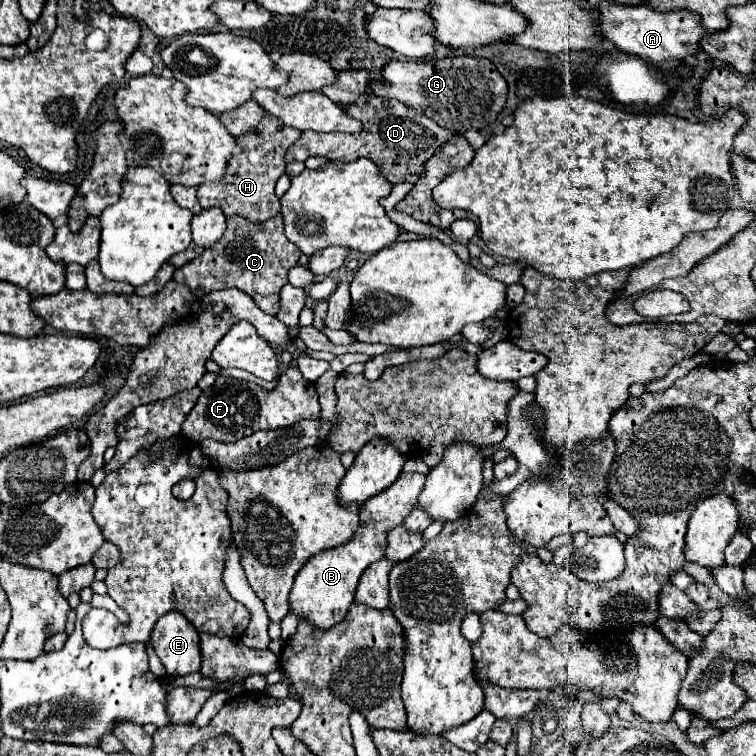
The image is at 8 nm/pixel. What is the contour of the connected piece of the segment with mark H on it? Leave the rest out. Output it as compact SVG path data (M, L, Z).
M275 116L263 118L251 134L237 138L235 154L227 166L227 174L219 182L205 182L197 190L201 208L221 208L227 218L243 216L249 222L267 222L281 212L279 198L275 196L275 182L285 172L283 154L301 136L297 128L283 124Z

